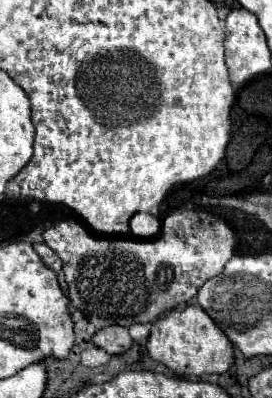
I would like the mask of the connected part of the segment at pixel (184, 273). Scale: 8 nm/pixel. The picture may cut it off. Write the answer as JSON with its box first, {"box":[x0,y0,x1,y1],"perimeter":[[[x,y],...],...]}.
{"box":[43,207,237,329],"perimeter":[[[179,207],[172,209],[163,220],[161,231],[151,239],[135,237],[105,237],[87,229],[81,221],[69,217],[52,222],[43,231],[43,241],[63,261],[63,273],[69,287],[69,301],[91,321],[97,329],[107,325],[151,323],[165,311],[185,305],[197,295],[201,285],[225,269],[225,263],[235,255],[237,237],[225,221],[207,211]]]}

